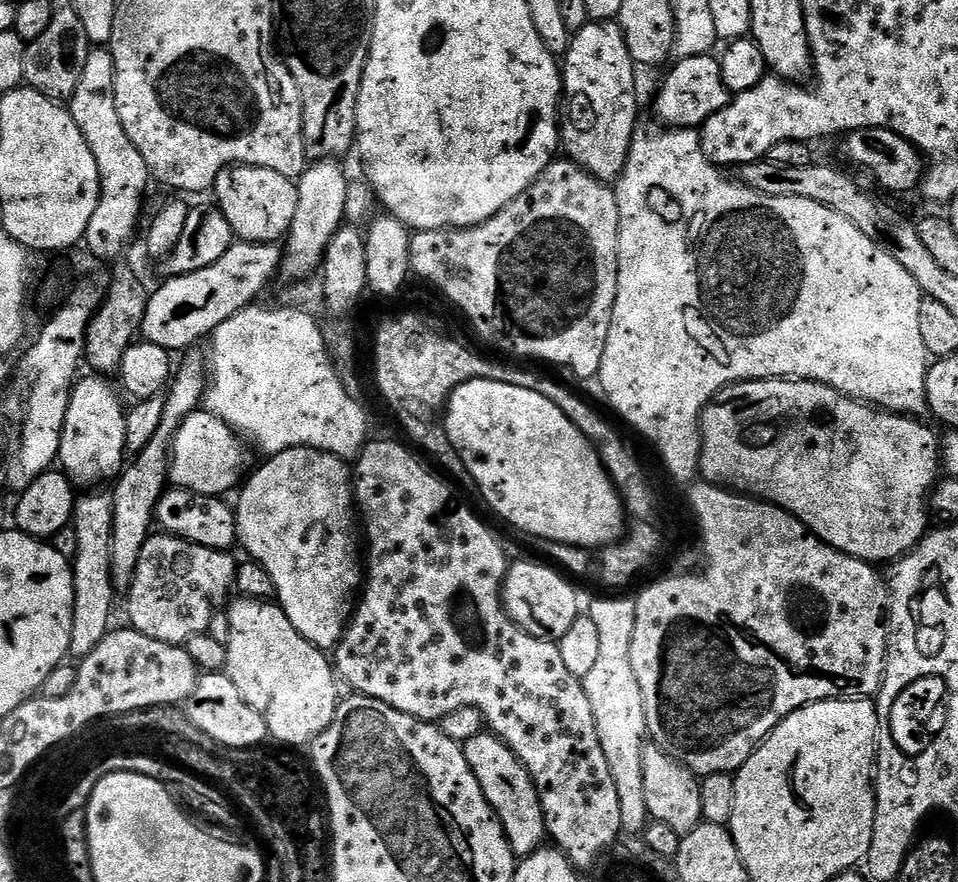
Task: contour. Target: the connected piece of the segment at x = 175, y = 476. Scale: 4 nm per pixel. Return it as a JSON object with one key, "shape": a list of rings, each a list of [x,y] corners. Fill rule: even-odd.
{"shape":[[[207,410],[192,412],[182,422],[172,442],[171,483],[175,487],[185,488],[198,494],[223,497],[228,494],[224,492],[230,491],[232,487],[235,489],[245,475],[244,448],[246,449],[245,441],[233,432],[229,424],[222,422]]]}

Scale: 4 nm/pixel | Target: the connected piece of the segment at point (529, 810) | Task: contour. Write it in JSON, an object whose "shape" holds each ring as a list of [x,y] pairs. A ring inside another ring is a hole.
{"shape":[[[487,731],[463,741],[462,747],[466,754],[466,762],[470,762],[470,770],[474,770],[474,778],[478,778],[478,786],[482,786],[482,794],[500,819],[512,853],[518,858],[532,855],[545,843],[546,829],[540,796],[536,792],[531,774],[525,770],[523,764],[500,737],[493,736]]]}

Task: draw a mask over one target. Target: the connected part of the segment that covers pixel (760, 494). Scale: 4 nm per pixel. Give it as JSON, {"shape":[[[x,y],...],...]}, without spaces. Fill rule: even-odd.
{"shape":[[[746,380],[742,384],[733,384],[725,388],[718,399],[709,404],[700,415],[699,475],[707,483],[747,494],[769,504],[777,504],[779,508],[787,510],[791,516],[798,517],[819,540],[824,540],[830,546],[854,558],[867,560],[869,564],[880,566],[883,565],[883,560],[895,562],[907,552],[911,552],[924,539],[930,528],[930,525],[928,526],[930,493],[942,468],[942,444],[938,436],[923,424],[924,422],[923,419],[913,418],[908,414],[877,410],[813,380]]]}

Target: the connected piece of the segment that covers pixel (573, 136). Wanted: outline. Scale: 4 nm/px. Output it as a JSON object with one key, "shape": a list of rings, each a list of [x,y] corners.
{"shape":[[[590,22],[582,30],[578,30],[568,42],[568,50],[562,57],[562,115],[558,120],[558,127],[560,129],[560,138],[562,141],[562,148],[567,159],[571,160],[581,170],[586,171],[594,179],[603,182],[615,182],[624,174],[624,167],[628,161],[628,151],[632,145],[632,138],[638,131],[636,125],[636,72],[638,72],[637,65],[633,64],[630,54],[624,45],[624,35],[620,29],[619,23],[616,22]]]}

